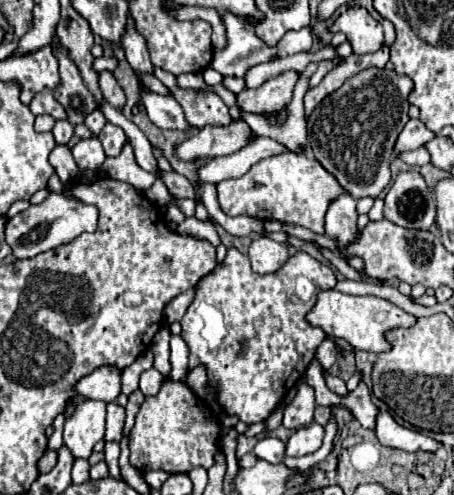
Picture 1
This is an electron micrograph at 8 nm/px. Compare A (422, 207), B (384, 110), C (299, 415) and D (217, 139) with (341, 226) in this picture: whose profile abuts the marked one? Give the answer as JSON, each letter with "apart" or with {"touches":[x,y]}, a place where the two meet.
{"A":"apart","B":{"touches":[351,195]},"C":"apart","D":"apart"}

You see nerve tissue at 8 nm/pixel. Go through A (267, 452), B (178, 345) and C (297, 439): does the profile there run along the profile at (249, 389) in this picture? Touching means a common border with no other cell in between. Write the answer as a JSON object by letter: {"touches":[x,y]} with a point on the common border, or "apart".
{"A":"apart","B":{"touches":[188,351]},"C":"apart"}

